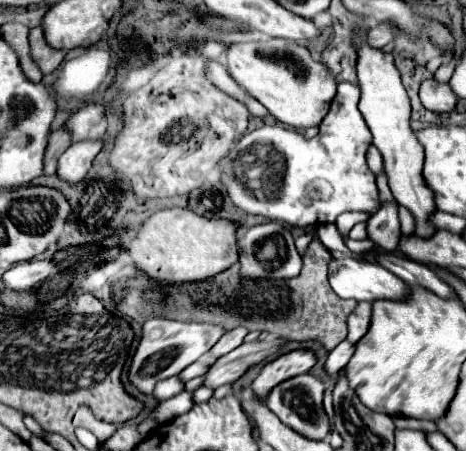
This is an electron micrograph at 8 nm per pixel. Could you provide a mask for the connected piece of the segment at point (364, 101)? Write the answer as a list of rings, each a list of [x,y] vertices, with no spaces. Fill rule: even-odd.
[[[361,29],[361,39],[357,41],[359,47],[359,61],[357,61],[357,77],[359,77],[359,89],[361,89],[361,113],[373,133],[373,145],[381,151],[383,155],[383,165],[385,173],[389,179],[389,187],[393,191],[393,197],[399,205],[407,207],[417,221],[415,233],[421,237],[429,237],[435,227],[427,223],[429,213],[433,213],[435,201],[431,197],[431,189],[425,185],[421,177],[421,165],[423,165],[423,149],[415,137],[415,133],[409,127],[409,117],[411,117],[411,105],[409,97],[405,93],[405,87],[401,83],[399,71],[393,65],[393,57],[389,53],[383,53],[379,49],[371,49],[365,43],[367,31]]]

